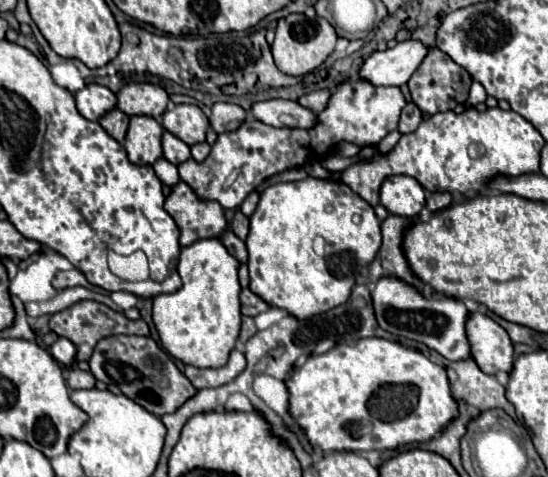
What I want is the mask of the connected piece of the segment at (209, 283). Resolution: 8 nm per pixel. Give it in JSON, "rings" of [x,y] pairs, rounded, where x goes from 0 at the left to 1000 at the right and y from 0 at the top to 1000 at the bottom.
{"rings":[[[365,501],[328,526],[325,572],[332,602],[318,614],[281,623],[277,673],[292,702],[296,727],[336,765],[405,769],[438,698],[438,593],[434,547],[412,526],[401,501]]]}

